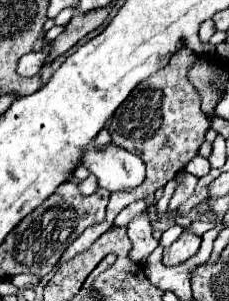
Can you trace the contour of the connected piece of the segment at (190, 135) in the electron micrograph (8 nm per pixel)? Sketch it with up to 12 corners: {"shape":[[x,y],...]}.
{"shape":[[175,53],[109,119],[141,157],[139,191],[111,195],[59,265],[97,241],[121,209],[165,187],[197,155],[211,121]]}

